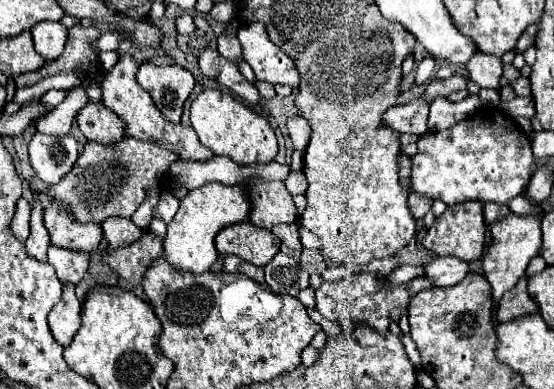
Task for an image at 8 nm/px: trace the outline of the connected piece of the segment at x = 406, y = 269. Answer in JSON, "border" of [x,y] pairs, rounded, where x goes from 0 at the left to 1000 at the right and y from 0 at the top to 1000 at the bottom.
{"border":[[[722,679],[704,710],[700,720],[708,730],[736,730],[740,720],[765,710],[765,684],[747,684],[747,679]]]}

